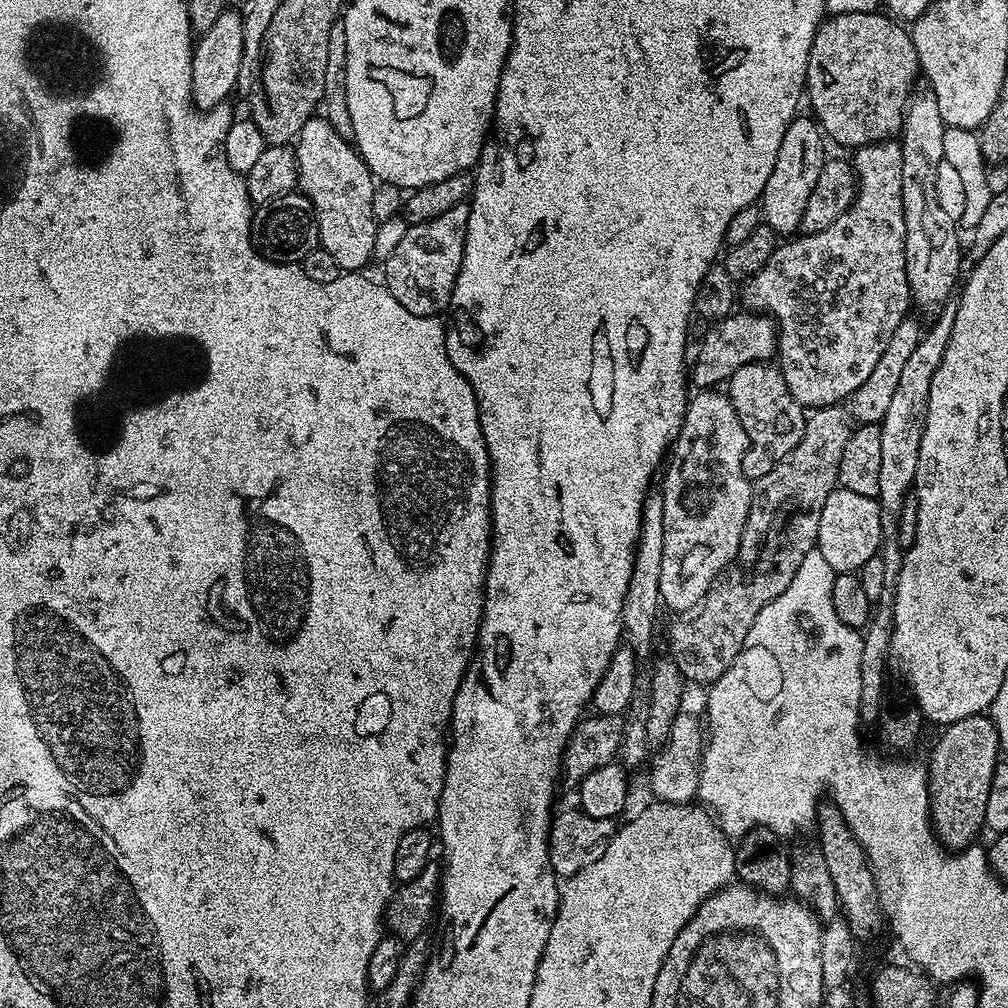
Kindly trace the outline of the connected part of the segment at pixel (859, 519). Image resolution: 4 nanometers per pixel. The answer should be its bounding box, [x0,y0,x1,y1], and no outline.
[816,486,884,573]

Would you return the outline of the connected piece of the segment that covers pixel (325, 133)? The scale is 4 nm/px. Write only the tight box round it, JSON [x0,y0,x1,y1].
[294,118,378,273]

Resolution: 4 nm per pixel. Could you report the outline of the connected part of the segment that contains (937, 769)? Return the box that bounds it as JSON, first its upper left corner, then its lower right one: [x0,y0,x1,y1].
[926,714,1002,850]

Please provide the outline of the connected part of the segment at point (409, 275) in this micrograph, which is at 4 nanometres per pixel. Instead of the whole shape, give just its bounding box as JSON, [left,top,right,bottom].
[383,203,470,317]

